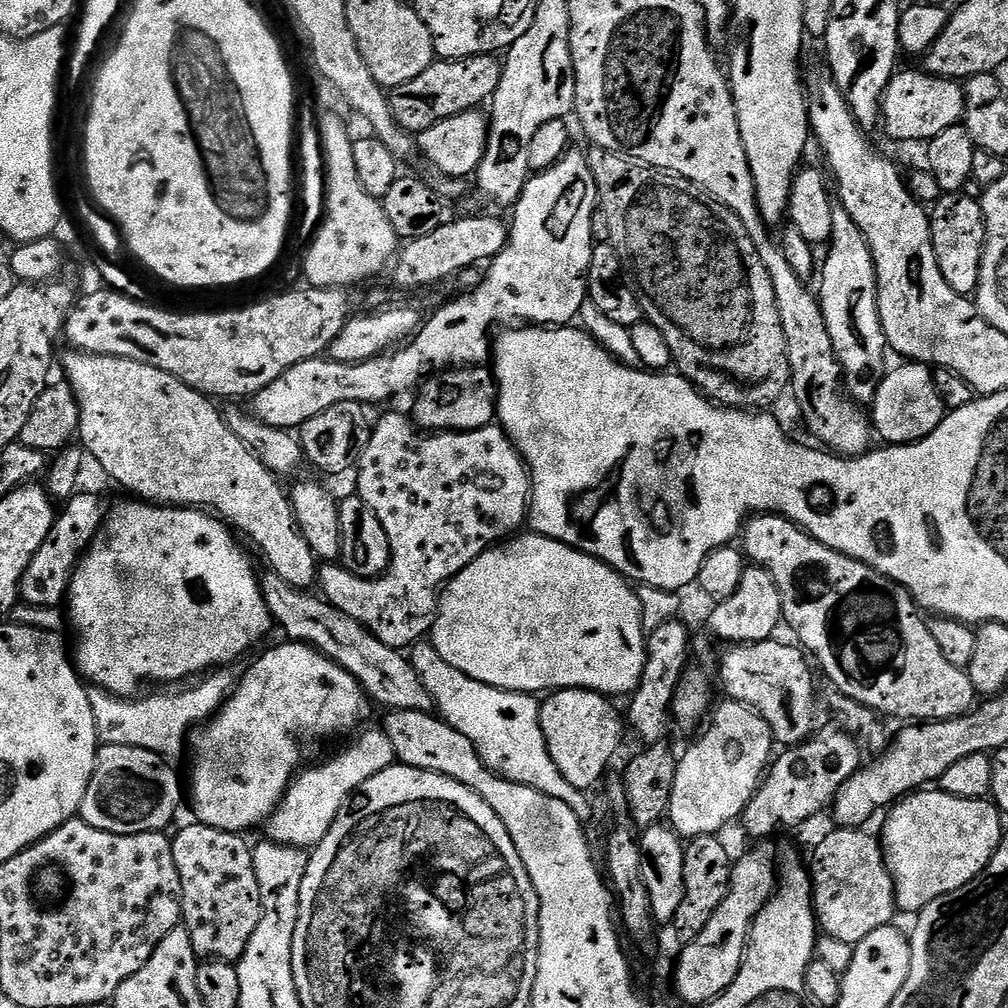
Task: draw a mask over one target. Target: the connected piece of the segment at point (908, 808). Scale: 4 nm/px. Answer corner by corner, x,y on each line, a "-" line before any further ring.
917,790
905,796
887,813
888,821
884,824
884,861
892,876
896,906
901,913
918,914
923,908
930,906
930,902
975,880
998,850
1000,837
1006,832
1006,828
1000,825
1002,813
991,799
967,800
939,790
928,791
932,790

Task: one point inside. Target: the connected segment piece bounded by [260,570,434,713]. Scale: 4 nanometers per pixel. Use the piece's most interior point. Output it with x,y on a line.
387,674

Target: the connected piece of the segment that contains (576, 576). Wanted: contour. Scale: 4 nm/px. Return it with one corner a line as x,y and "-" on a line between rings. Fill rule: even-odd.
524,532
517,535
515,538
509,538
503,542
497,543
495,546
488,549
487,552
483,552
478,558
474,558
474,562
470,562
470,566
466,566
463,570
455,576
448,585
441,591
440,604
436,611
435,625
430,633
430,643
432,647
438,650
438,654
446,662
449,662
450,666
454,666
458,670
462,670
462,674
466,674
470,678
474,678
478,682
482,682
486,686
494,686
495,688
502,689
503,692
527,692
529,694
543,694
551,693
553,690
559,690
561,688
586,688
590,692
598,692
602,696
609,698
617,698
616,696
627,697
636,691
639,686
640,679
642,678
643,668
646,666
647,660
647,646
646,641
646,629
644,626
644,615
642,614
642,606
638,602
638,594
636,588
620,573
615,572
610,565
604,564
601,560
595,560
593,556
587,556
585,552
581,552
579,548
571,548
569,544
563,544
556,539
550,539
549,536
538,535
533,532

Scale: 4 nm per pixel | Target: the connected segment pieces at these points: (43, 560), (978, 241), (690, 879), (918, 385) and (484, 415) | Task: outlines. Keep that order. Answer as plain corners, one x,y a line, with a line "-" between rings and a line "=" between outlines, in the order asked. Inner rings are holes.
78,492
63,508
59,511
50,534
46,536
46,541
39,547
20,579
20,600
35,608
57,607
63,603
80,555
91,547
103,525
104,509
102,510
102,504
94,494
=
944,194
931,209
932,245
942,270
942,278
950,282
950,290
971,297
980,281
980,263
984,261
984,211
977,197
969,194
=
719,835
694,836
687,841
684,849
686,894
682,898
682,906
678,906
674,921
674,929
681,936
681,941
691,942
698,938
698,934
702,934
702,930
706,930
706,922
714,918
714,910
722,906
722,898
726,898
728,893
734,860
728,857
728,848
720,839
=
915,362
901,363
901,368
896,368
887,373
884,379
880,381
875,398
870,405
870,419
877,437
880,436
885,445
893,444
913,444
922,438
926,438
935,430
946,415
946,405
940,397
940,392
936,388
936,378
933,369
926,364
917,364
=
457,366
433,375
424,381
415,396
416,405
410,416
420,430
469,432
484,428
497,419
496,377
484,366

